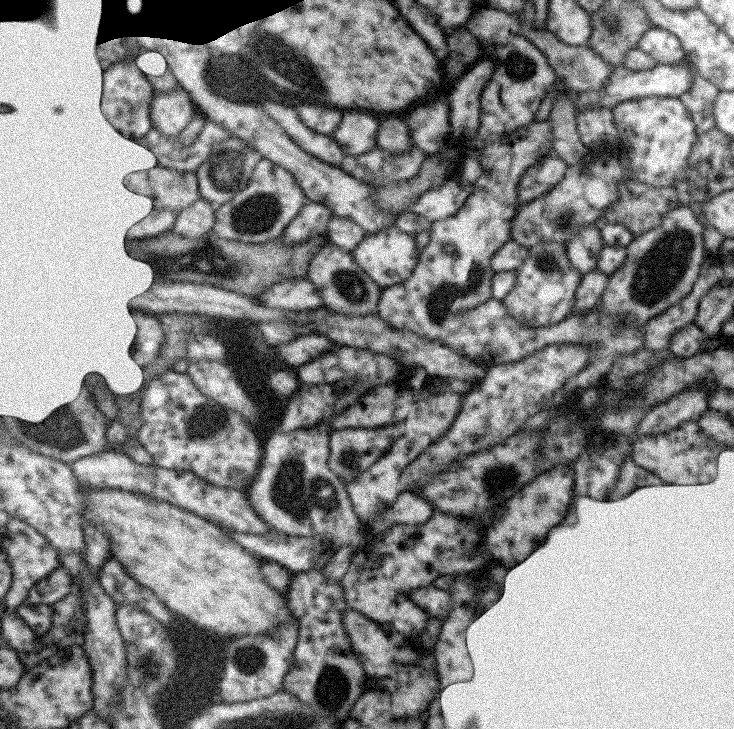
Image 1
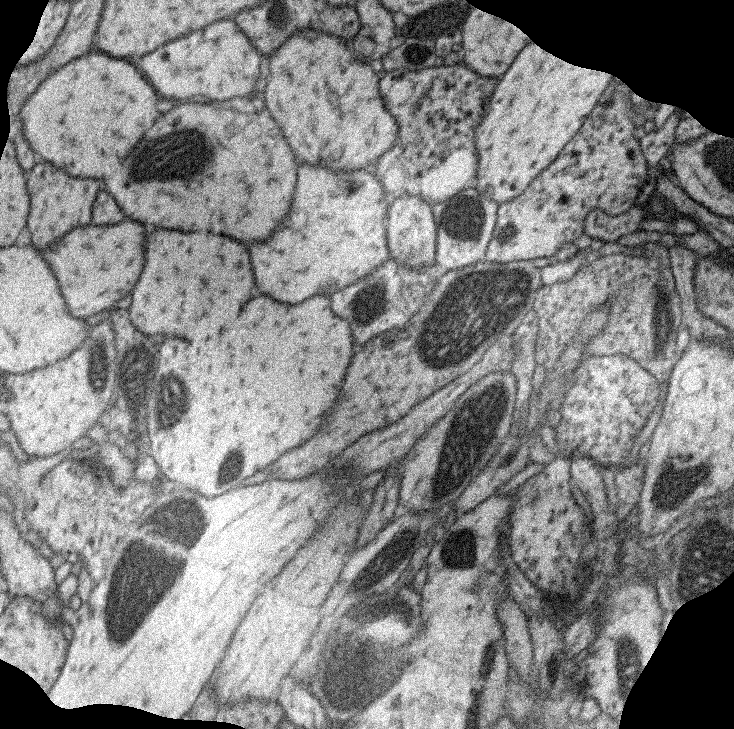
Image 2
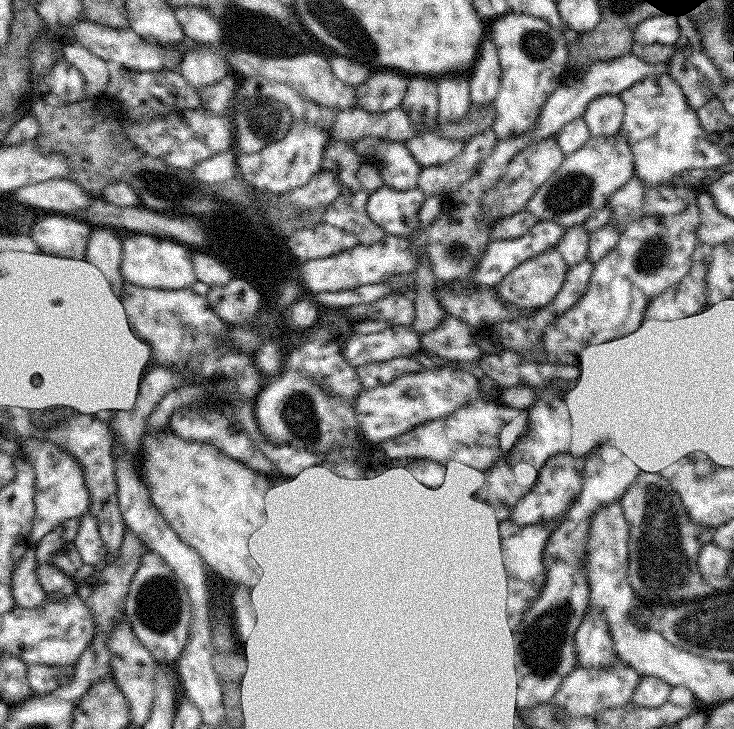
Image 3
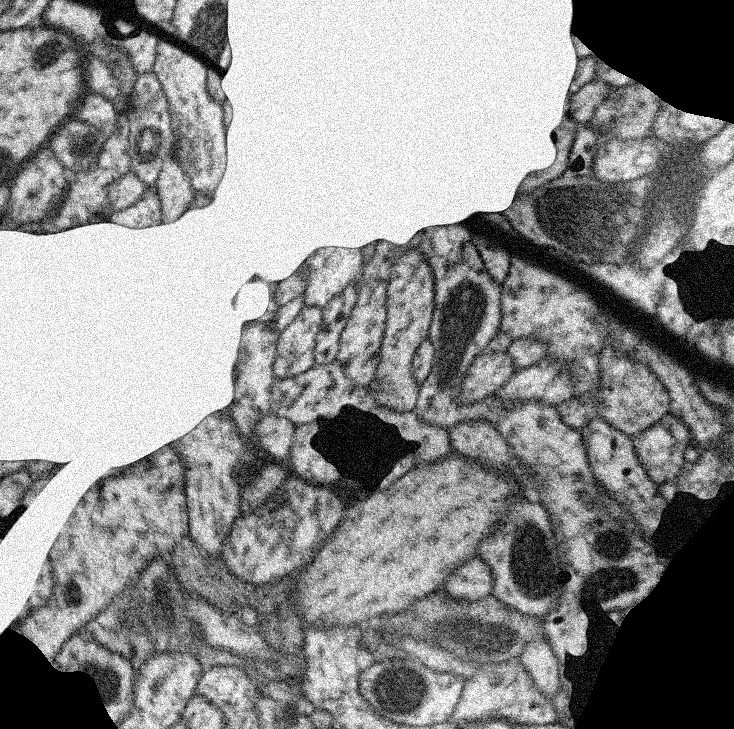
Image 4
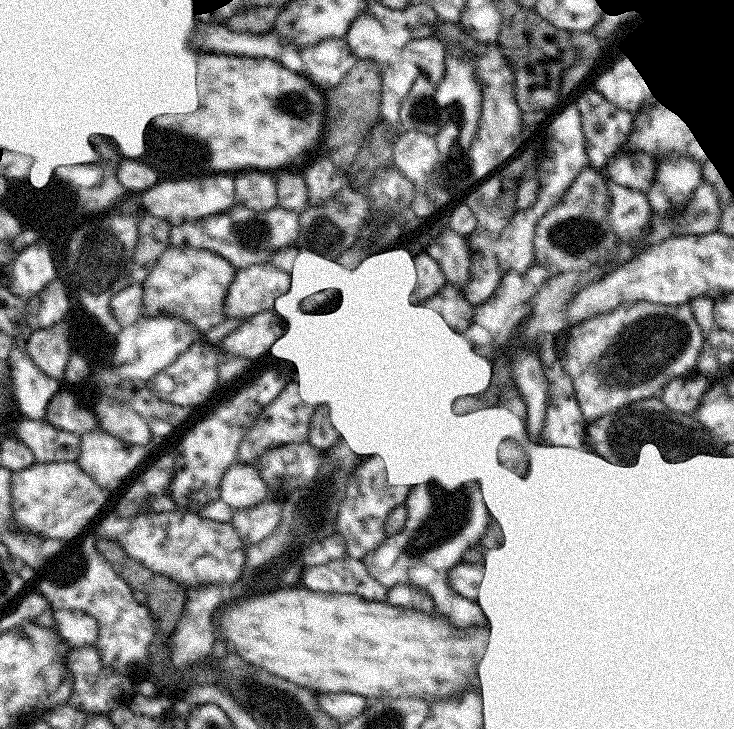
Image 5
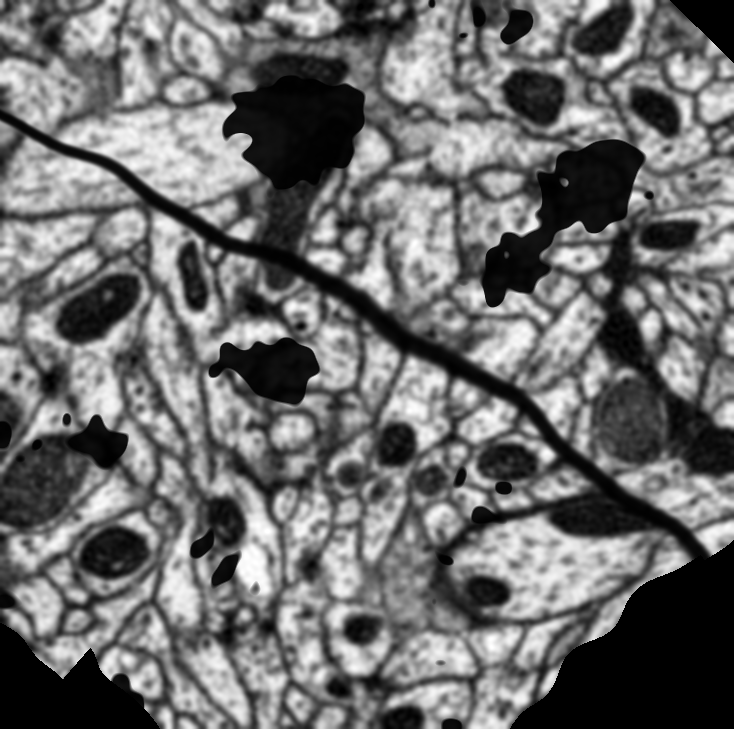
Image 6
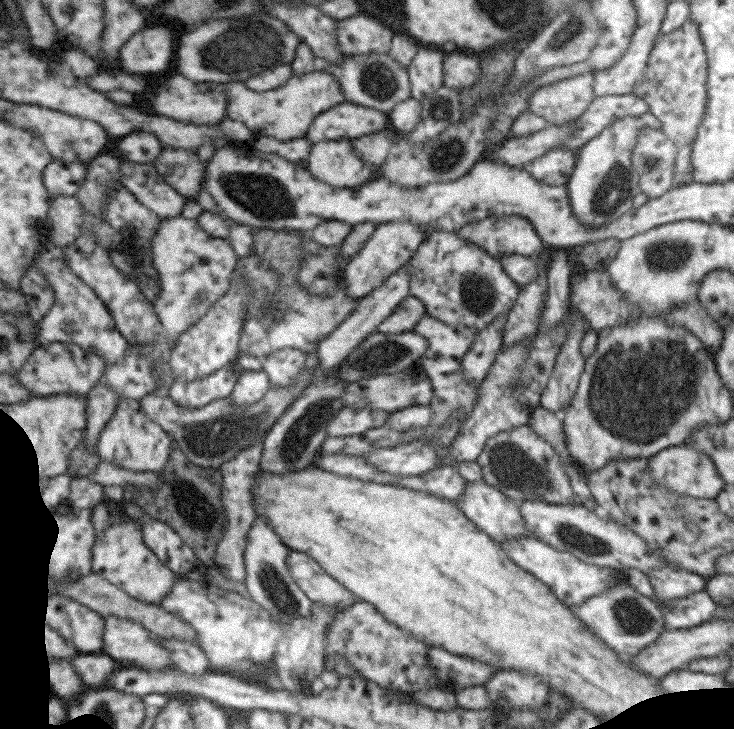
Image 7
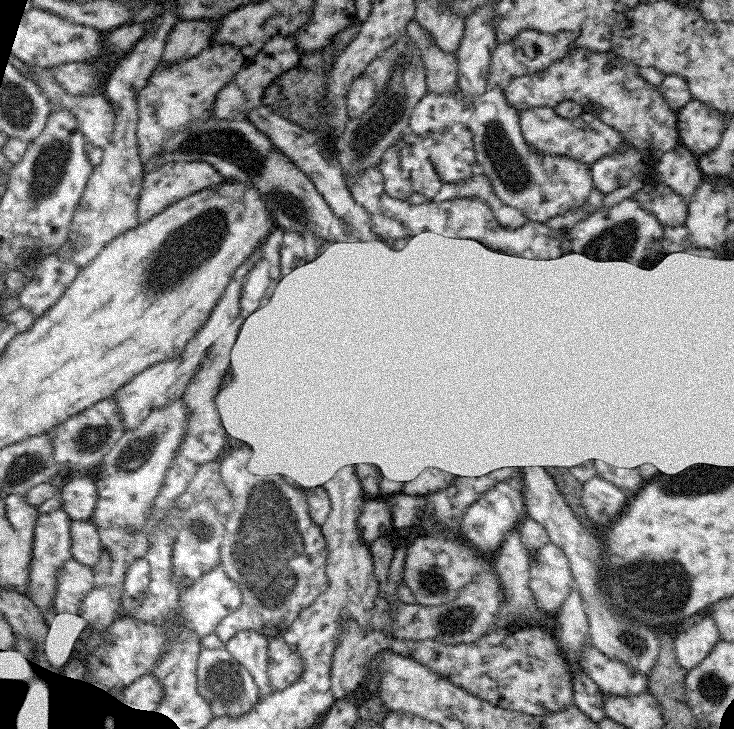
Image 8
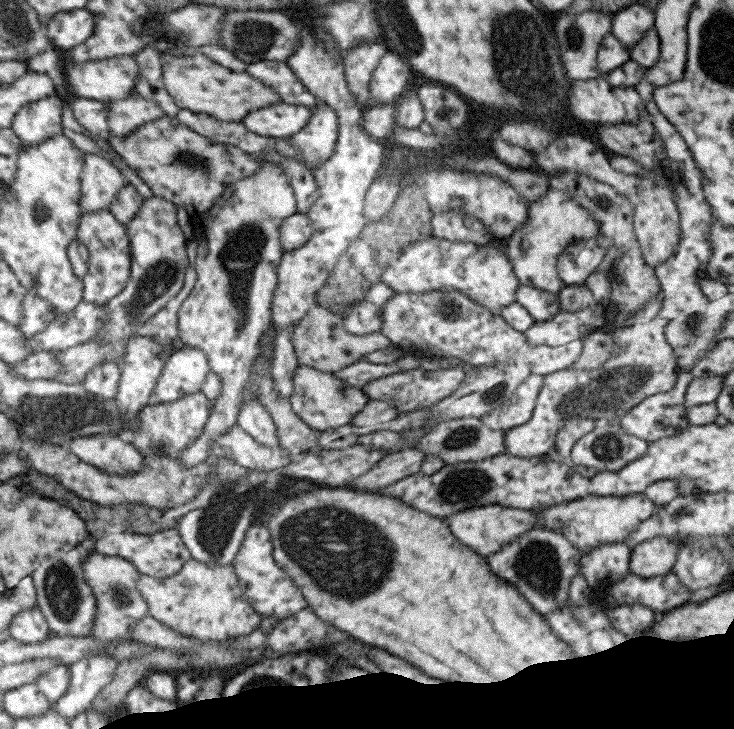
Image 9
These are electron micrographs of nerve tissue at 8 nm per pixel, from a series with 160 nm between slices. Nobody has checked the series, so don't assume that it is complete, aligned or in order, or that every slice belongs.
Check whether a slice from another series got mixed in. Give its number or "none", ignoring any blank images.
2

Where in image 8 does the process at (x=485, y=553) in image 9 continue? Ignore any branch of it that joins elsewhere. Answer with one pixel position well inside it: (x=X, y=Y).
(x=139, y=401)

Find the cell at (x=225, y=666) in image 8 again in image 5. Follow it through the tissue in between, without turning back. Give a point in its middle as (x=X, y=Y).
(x=733, y=312)

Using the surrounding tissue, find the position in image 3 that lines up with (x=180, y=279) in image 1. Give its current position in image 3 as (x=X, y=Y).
(x=212, y=213)

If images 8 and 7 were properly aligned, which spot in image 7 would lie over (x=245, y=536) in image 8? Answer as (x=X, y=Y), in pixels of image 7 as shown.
(x=621, y=427)

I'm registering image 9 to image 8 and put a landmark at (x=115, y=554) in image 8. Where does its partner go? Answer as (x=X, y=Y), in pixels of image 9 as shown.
(x=670, y=517)

